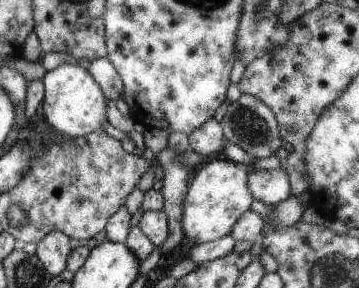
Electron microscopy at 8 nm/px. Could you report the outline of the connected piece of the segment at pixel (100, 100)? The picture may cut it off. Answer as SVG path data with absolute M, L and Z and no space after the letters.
M64 63L47 71L42 80L45 86L43 116L54 130L67 134L69 139L76 139L103 128L103 124L107 122L106 96L88 69L78 63Z

